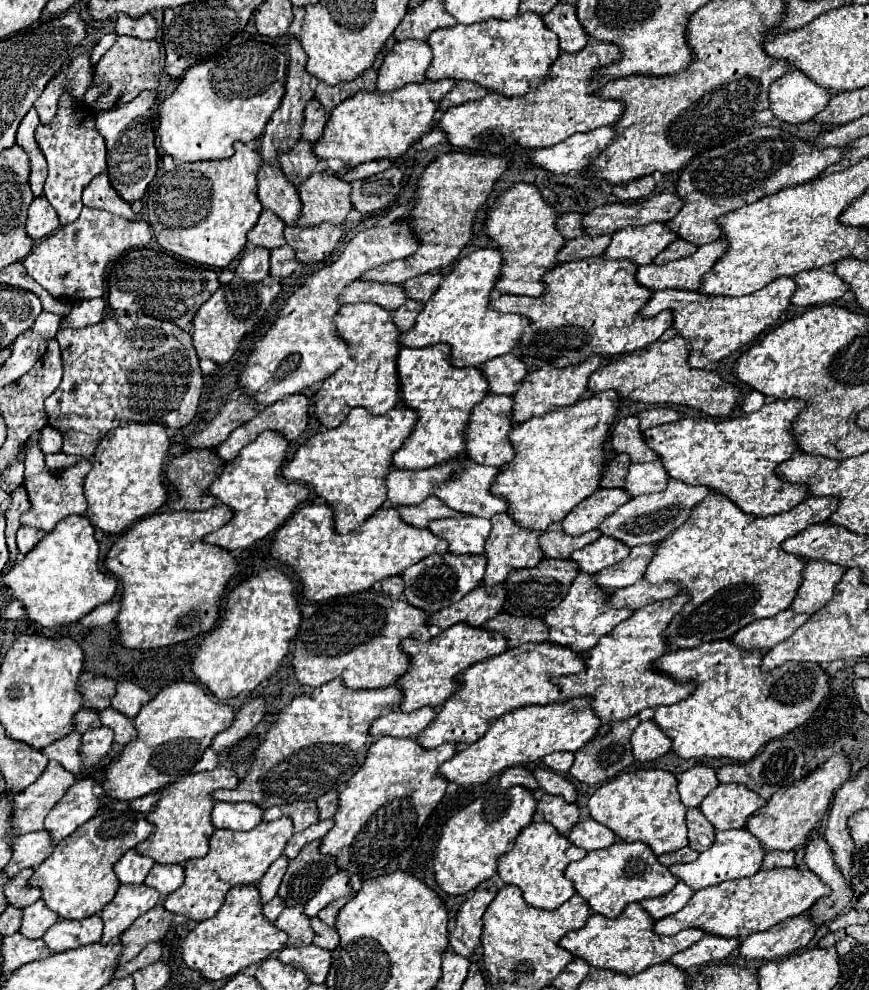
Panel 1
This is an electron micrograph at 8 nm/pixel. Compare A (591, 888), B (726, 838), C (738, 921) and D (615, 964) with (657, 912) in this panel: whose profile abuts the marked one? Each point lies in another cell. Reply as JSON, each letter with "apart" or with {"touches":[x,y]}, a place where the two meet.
{"A":{"touches":[662,894]},"B":{"touches":[687,884]},"C":{"touches":[678,910]},"D":{"touches":[647,912]}}

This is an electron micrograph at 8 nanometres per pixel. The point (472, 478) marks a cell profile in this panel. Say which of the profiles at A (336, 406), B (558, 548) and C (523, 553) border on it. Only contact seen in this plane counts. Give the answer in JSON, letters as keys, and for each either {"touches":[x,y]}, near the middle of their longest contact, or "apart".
{"A":"apart","B":"apart","C":{"touches":[498,513]}}

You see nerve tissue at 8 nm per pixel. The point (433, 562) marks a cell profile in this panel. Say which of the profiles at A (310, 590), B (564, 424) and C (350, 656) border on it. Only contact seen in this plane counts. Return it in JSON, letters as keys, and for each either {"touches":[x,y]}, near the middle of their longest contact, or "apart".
{"A":{"touches":[423,558]},"B":"apart","C":{"touches":[415,606]}}

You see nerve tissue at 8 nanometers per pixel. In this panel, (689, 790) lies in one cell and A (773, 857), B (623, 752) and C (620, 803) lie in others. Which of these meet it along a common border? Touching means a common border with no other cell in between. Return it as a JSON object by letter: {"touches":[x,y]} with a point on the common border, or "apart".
{"A":"apart","B":"apart","C":{"touches":[679,793]}}

